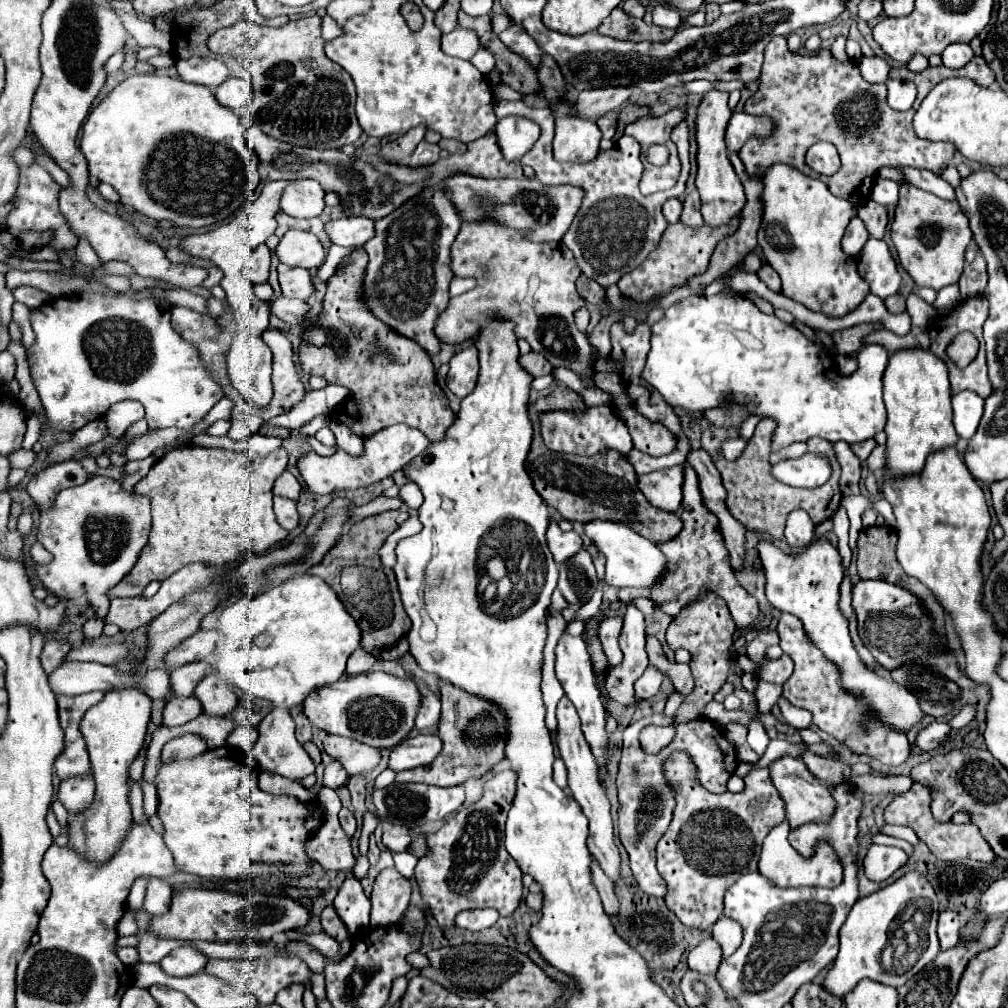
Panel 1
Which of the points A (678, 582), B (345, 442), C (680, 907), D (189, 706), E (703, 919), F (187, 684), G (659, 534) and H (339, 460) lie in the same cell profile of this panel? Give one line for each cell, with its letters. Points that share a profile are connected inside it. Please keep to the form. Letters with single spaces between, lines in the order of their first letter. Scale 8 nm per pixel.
A
B
C E
D
F
G
H

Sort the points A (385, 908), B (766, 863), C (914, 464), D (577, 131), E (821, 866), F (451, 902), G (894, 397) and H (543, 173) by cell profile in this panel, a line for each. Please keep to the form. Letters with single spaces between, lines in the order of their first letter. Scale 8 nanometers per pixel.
A
B E
C G
D
F
H

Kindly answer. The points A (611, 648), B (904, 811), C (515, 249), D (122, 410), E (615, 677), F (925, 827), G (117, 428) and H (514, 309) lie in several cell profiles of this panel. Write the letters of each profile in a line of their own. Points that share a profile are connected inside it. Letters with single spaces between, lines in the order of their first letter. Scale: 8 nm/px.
A
B F
C H
D G
E

